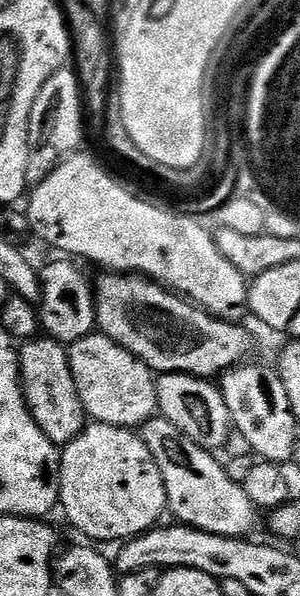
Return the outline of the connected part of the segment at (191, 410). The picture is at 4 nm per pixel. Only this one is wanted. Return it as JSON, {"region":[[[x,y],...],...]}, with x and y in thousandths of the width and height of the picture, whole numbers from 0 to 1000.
{"region":[[[550,624],[517,639],[517,674],[527,696],[547,705],[577,708],[577,715],[590,715],[590,721],[603,721],[617,735],[657,742],[657,748],[673,752],[720,755],[717,752],[740,753],[753,747],[777,723],[777,713],[763,681],[750,681],[740,656],[703,644],[713,643],[673,631]]]}

